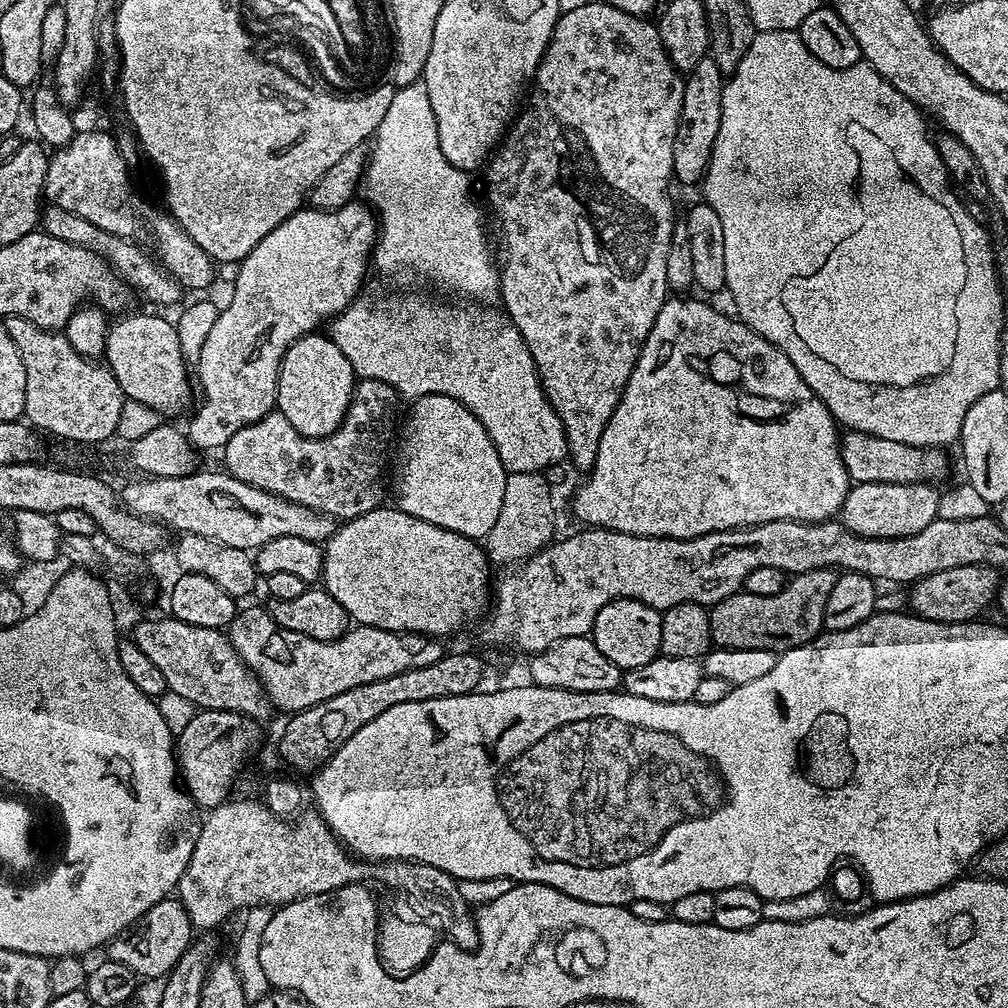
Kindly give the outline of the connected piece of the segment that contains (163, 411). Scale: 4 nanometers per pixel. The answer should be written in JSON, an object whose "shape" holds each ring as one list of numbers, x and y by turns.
{"shape":[[134,312,121,315,108,325,103,355,107,368,114,374,114,378,118,378,127,399,142,402,142,406,150,406,150,410,164,418,176,418,172,416,178,415,179,412,187,413,188,403,192,400,192,384,188,381,190,368,180,349,175,323,164,316,147,316,144,312]]}

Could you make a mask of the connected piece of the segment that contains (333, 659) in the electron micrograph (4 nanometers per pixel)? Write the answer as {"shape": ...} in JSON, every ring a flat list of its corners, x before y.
{"shape":[[263,607,237,611,226,635,238,658,256,675,269,704,273,709,281,708,284,714,318,706,326,698,346,694,346,690,366,686,366,682,378,682,378,678,402,674,402,670,437,664,446,655,439,639,421,636,419,632,391,632,363,626,349,627,336,640,318,642,318,638,306,638,306,634,294,634,294,630,278,626]]}

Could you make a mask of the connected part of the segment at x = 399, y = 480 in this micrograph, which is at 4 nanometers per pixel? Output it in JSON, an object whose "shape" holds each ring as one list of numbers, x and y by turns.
{"shape":[[442,394,420,396,411,401,410,407,408,421,402,424,404,441,400,444,400,457,394,460,396,473,390,476,391,487,392,484,396,487,395,507,414,518,422,518,422,522,442,526,477,542,483,541,501,513,509,474,502,466,502,458,498,458,498,450,490,434,486,434,482,422,478,422,478,418,474,418,474,414,454,398,446,398]]}

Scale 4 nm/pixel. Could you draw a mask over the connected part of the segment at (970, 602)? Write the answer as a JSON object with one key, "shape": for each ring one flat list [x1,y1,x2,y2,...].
{"shape":[[985,564,954,566,954,570,942,570,938,574,930,574,911,585,907,589,909,604,907,607,923,620,935,620,938,624,967,624,983,617,980,615,987,610,988,603,991,600,993,603,997,599,1000,582,1001,577,998,575,997,569,988,568]]}

